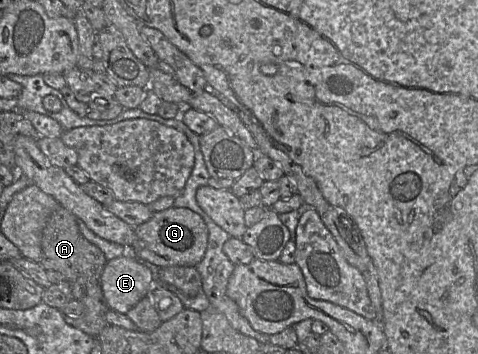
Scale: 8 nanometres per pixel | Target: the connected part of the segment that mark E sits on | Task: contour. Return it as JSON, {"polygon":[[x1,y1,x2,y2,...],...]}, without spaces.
{"polygon":[[132,253,107,261,100,284,109,309,126,314,154,286,152,269]]}

